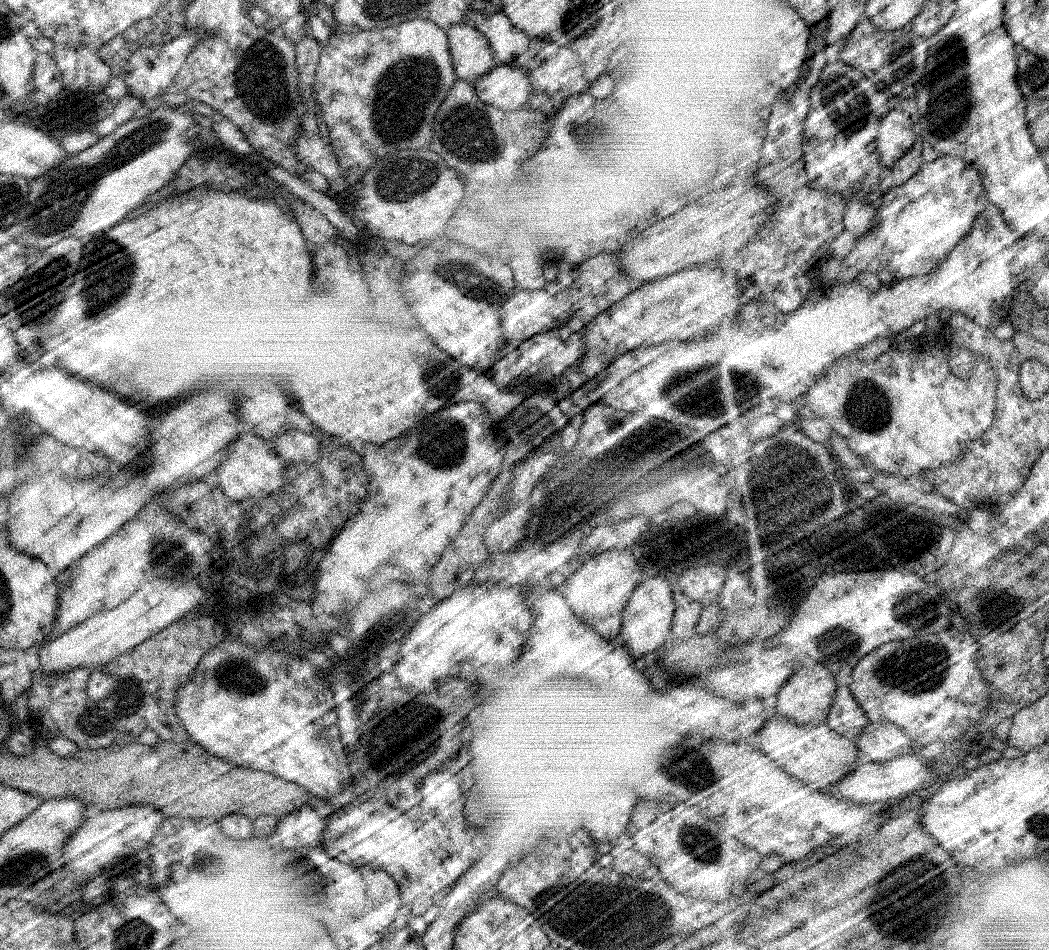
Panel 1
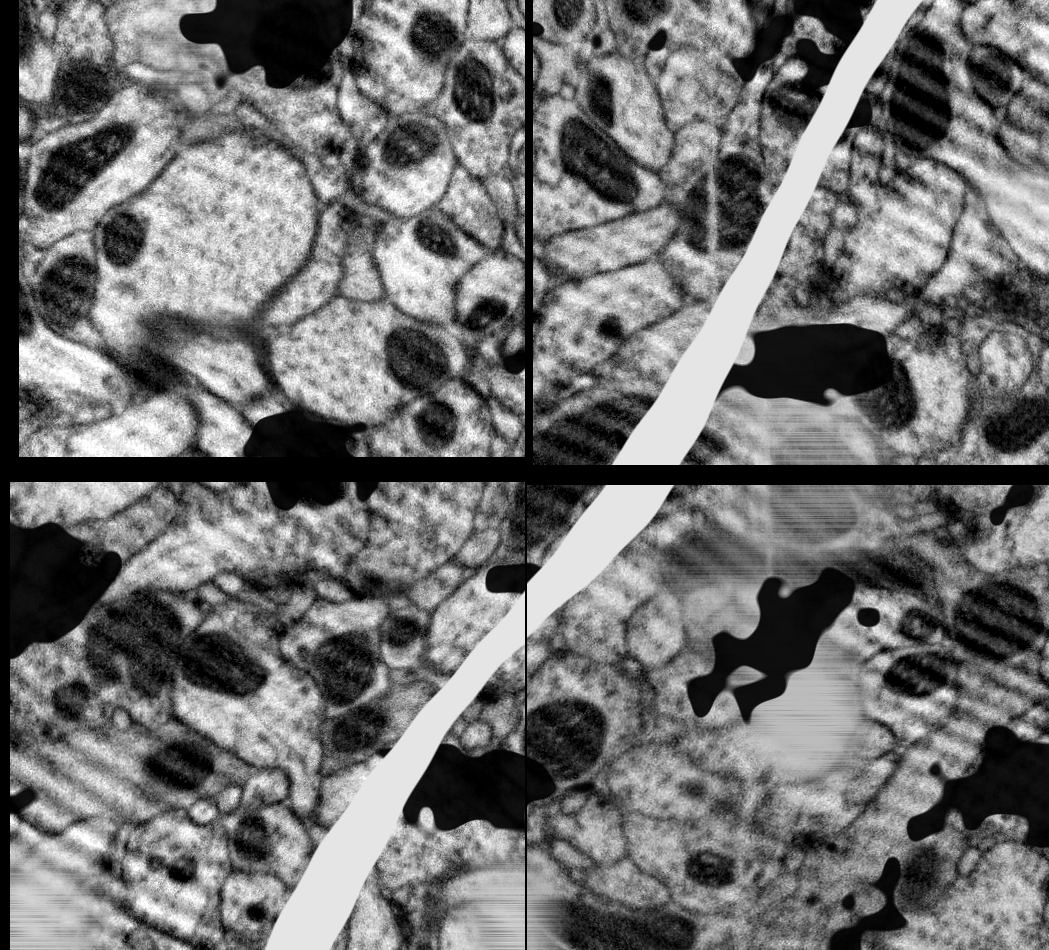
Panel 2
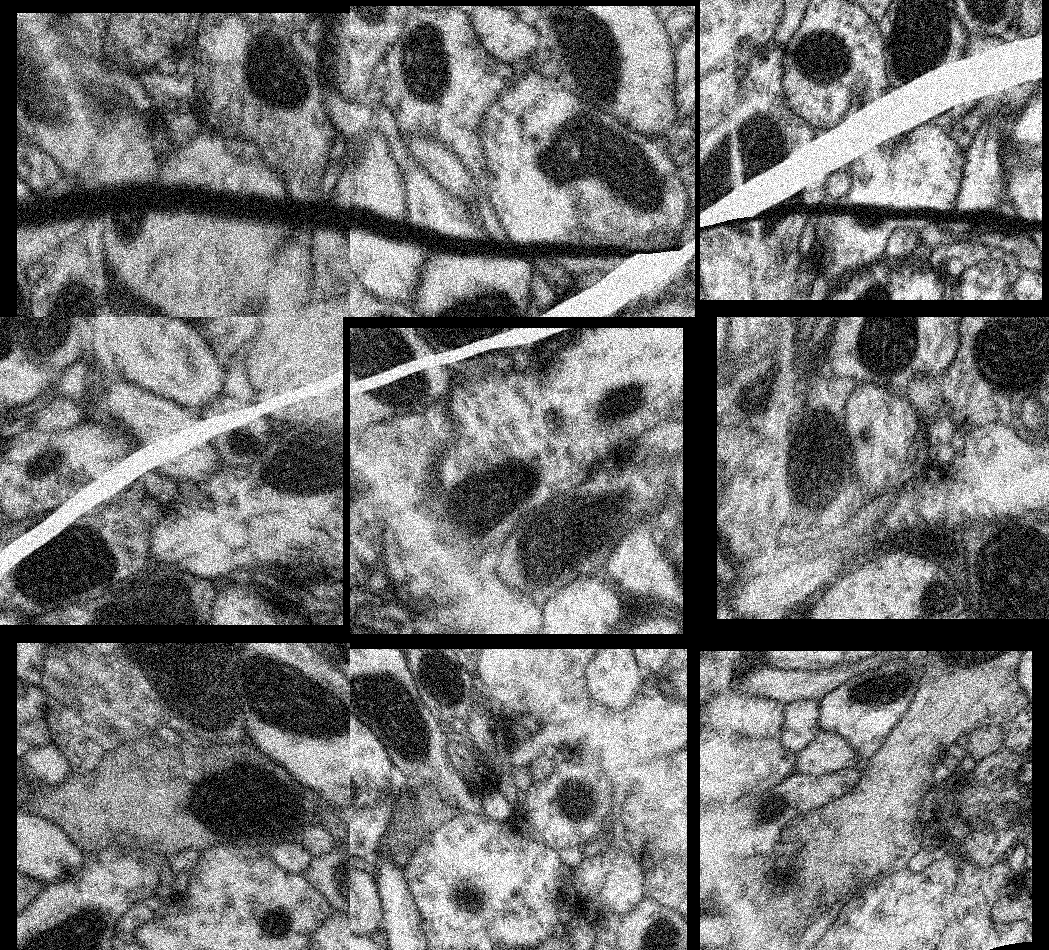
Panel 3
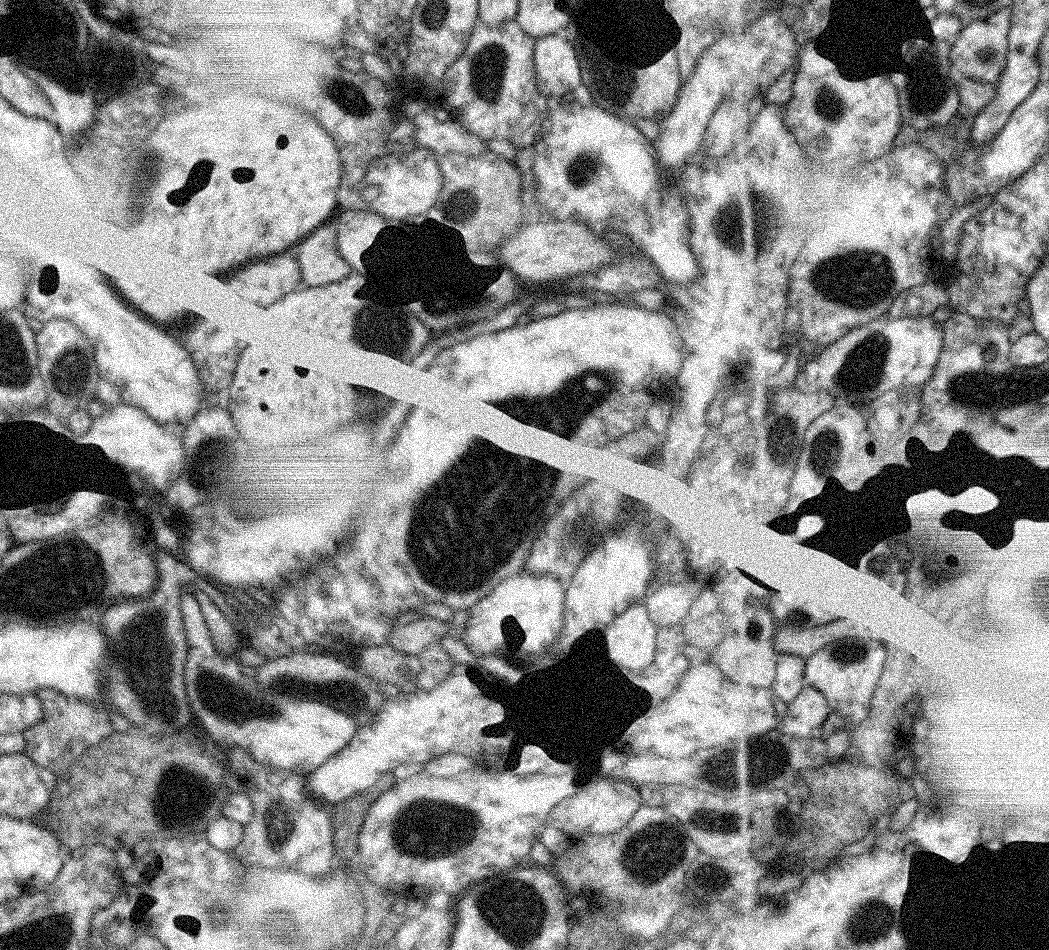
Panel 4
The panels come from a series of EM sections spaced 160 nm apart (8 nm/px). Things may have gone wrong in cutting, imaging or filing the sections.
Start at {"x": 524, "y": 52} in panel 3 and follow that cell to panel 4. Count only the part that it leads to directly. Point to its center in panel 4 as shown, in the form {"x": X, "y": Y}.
{"x": 556, "y": 69}

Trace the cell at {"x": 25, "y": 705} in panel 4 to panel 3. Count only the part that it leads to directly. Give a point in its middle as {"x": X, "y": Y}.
{"x": 22, "y": 701}

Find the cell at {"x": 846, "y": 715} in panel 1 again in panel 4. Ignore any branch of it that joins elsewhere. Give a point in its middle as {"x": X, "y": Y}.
{"x": 791, "y": 677}

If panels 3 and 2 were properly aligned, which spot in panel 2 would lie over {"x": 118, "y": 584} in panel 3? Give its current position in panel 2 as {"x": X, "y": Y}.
{"x": 119, "y": 587}

